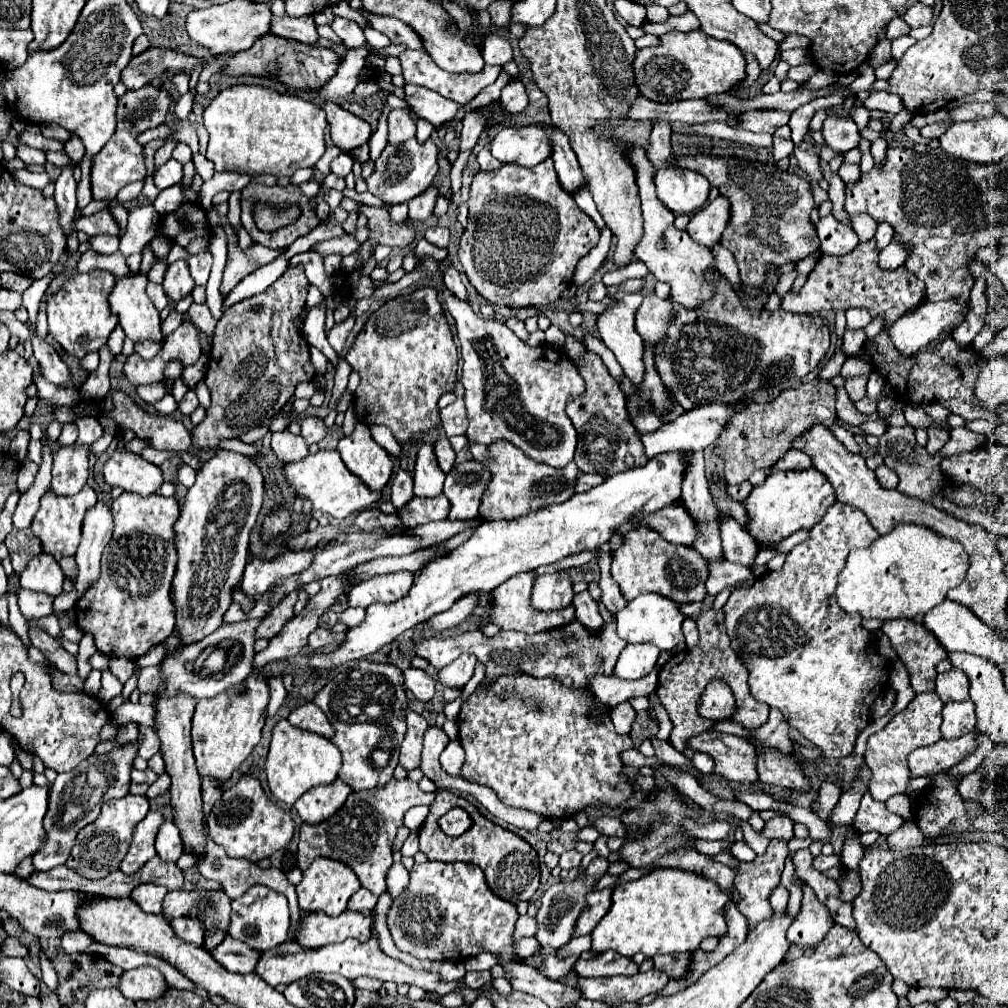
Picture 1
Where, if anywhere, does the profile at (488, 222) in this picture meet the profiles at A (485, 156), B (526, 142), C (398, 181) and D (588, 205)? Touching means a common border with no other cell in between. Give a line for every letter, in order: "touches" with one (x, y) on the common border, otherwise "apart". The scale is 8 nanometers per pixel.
A: touches (491, 170)
B: touches (525, 166)
C: apart
D: touches (585, 213)

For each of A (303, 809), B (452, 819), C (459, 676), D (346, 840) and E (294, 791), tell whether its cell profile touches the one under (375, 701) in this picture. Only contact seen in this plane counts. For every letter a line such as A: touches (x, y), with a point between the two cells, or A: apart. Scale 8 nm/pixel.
A: touches (345, 783)
B: apart
C: apart
D: touches (373, 788)
E: touches (340, 754)

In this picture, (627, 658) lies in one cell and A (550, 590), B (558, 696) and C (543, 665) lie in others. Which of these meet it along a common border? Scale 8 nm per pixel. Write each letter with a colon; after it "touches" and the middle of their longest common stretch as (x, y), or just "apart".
A: apart
B: apart
C: touches (618, 657)

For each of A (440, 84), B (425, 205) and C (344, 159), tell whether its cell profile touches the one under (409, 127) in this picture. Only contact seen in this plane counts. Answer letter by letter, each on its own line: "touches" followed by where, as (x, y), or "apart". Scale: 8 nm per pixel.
A: apart
B: apart
C: apart

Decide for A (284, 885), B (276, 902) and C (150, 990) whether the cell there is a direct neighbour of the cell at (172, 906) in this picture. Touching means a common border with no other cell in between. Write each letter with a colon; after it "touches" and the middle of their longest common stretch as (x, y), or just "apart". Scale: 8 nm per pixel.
A: touches (227, 894)
B: touches (230, 917)
C: apart

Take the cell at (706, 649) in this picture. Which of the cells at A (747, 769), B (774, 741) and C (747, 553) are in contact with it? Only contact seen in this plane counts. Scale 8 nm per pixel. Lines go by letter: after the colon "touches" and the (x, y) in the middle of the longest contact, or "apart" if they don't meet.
A: touches (697, 734)
B: touches (751, 728)
C: apart

